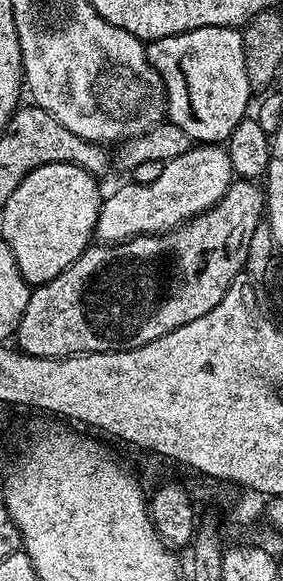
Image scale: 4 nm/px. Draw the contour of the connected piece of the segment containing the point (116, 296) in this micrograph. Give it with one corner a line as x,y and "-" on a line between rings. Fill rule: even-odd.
234,179
227,194
223,194
223,198
219,198
219,202
214,208
200,212
195,219
188,220
180,228
172,228
170,232
162,232
160,236
136,236
130,240
124,240
122,244
97,242
86,248
82,256
75,258
75,262
71,262
71,266
67,266
67,270
63,270
63,274
51,278
51,282
36,285
30,291
27,310
23,310
23,318
17,323
16,347
20,351
26,352
28,356
83,356
86,352
126,352
132,348
143,346
179,326
187,326
187,322
195,322
195,318
203,318
203,314
207,314
207,310
215,310
215,306
219,306
219,301
222,300
223,294
227,294
231,282
235,282
235,278
245,272
249,239
255,226
263,223
263,217
267,212
266,193
262,189
260,192
257,187
258,185
254,181
-
153,252
157,252
157,256
166,256
167,258
153,260

